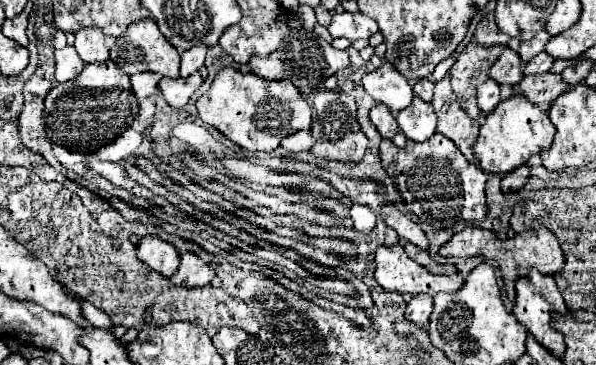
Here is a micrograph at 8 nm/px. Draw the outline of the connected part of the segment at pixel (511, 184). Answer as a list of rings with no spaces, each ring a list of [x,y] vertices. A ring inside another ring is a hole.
[[[522,164],[518,168],[514,168],[512,172],[508,172],[504,178],[502,178],[502,190],[518,190],[524,186],[526,178],[528,178],[528,172],[530,172],[530,166],[528,164]]]

